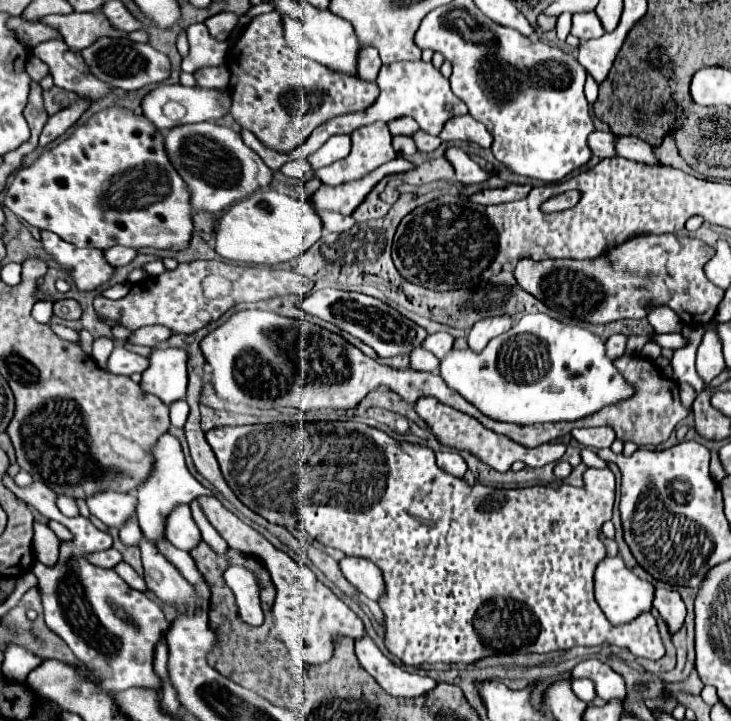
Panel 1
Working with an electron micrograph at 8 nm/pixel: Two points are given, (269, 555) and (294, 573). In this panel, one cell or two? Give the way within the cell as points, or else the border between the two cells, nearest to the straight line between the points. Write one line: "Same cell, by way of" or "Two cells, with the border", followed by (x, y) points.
Same cell, by way of (293, 569)

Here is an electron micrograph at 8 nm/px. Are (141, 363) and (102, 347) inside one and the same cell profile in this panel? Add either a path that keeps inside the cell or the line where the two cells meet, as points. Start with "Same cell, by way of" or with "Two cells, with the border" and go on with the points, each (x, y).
Two cells, with the border (108, 371), (107, 363), (110, 358), (110, 354), (112, 354), (116, 344)

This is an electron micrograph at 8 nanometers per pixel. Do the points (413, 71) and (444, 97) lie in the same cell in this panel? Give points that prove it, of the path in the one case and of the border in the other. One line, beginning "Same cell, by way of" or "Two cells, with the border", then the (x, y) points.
Same cell, by way of (416, 96), (432, 98)

